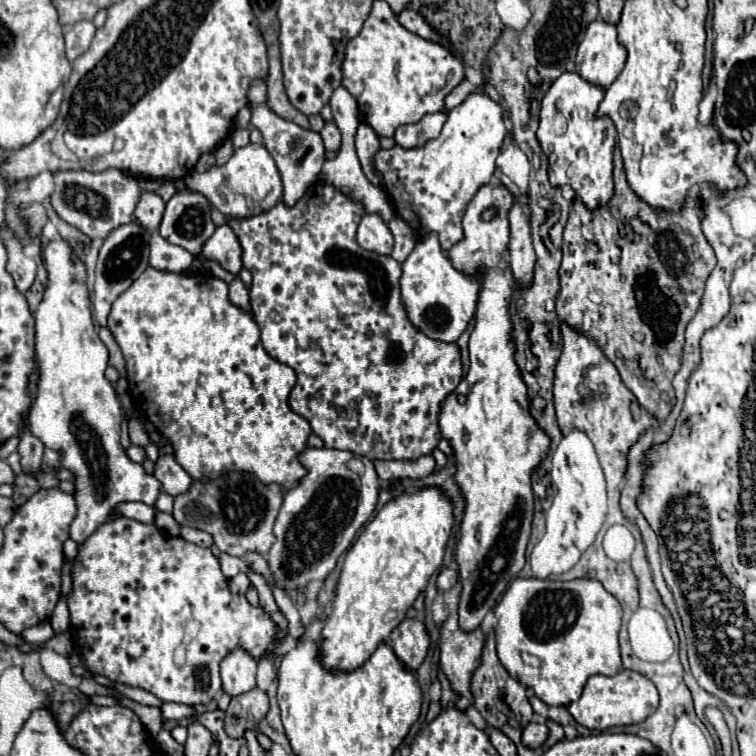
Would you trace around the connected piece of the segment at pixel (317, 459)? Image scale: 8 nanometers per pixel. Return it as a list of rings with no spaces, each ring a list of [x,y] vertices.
[[[309,447],[301,453],[299,461],[309,473],[295,489],[285,493],[275,521],[277,541],[269,551],[269,565],[277,585],[299,589],[307,587],[311,581],[323,581],[335,569],[339,555],[351,547],[359,527],[371,517],[379,495],[379,477],[373,461],[365,457],[359,457],[365,463],[363,475],[347,469],[347,461],[353,457],[357,455],[351,451],[327,447]]]

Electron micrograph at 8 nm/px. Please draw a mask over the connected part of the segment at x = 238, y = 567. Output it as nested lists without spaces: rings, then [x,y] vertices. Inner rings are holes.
[[[221,553],[221,557],[219,557],[219,565],[221,565],[221,573],[223,573],[225,577],[233,577],[233,575],[237,575],[237,573],[243,571],[245,561],[239,559],[239,557],[233,557],[233,555],[227,555],[227,553]]]

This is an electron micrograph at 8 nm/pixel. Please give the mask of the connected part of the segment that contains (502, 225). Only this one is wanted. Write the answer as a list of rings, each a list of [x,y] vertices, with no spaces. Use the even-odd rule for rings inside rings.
[[[485,183],[469,201],[463,217],[463,241],[449,251],[453,267],[469,277],[479,277],[479,299],[475,311],[475,327],[469,339],[471,365],[455,393],[443,401],[439,415],[441,435],[455,447],[455,483],[465,499],[461,521],[461,537],[457,543],[457,565],[463,581],[459,603],[461,629],[481,625],[487,611],[493,609],[497,597],[513,575],[525,565],[525,547],[533,521],[533,489],[531,475],[549,453],[551,439],[529,413],[529,393],[521,369],[515,361],[517,343],[513,339],[513,323],[509,305],[513,299],[513,275],[499,269],[509,245],[509,211],[515,199],[503,183]],[[495,209],[491,221],[483,221],[481,213]]]

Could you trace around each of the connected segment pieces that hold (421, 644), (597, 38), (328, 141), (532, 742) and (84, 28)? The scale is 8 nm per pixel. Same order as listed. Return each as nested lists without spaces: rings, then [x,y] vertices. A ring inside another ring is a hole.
[[[405,619],[397,629],[393,629],[387,645],[393,649],[403,667],[417,671],[429,649],[429,635],[423,621]]]
[[[603,19],[591,21],[577,49],[577,73],[591,83],[607,87],[623,71],[625,59],[627,51],[617,39],[615,25]]]
[[[327,123],[321,131],[321,137],[323,137],[323,143],[325,143],[325,151],[333,151],[333,153],[339,153],[339,147],[341,147],[341,133],[337,129],[335,123]]]
[[[531,721],[525,729],[523,729],[523,735],[521,735],[521,741],[525,747],[529,749],[537,749],[545,743],[549,731],[547,731],[547,725],[545,723],[537,723],[537,721]]]
[[[79,21],[73,27],[69,27],[65,31],[65,51],[67,51],[67,59],[73,61],[75,57],[83,55],[91,41],[95,37],[95,25],[91,21]]]

